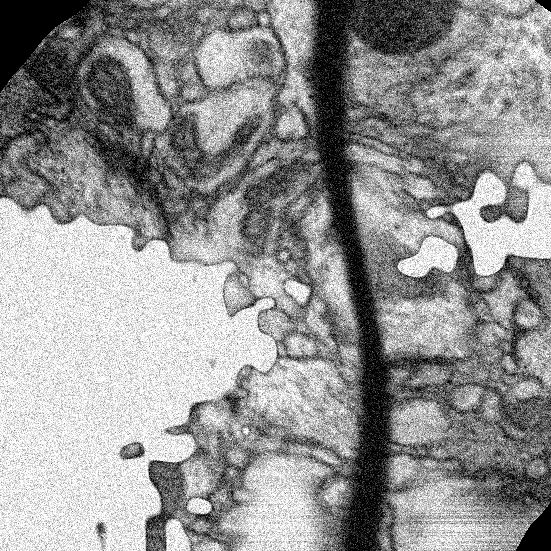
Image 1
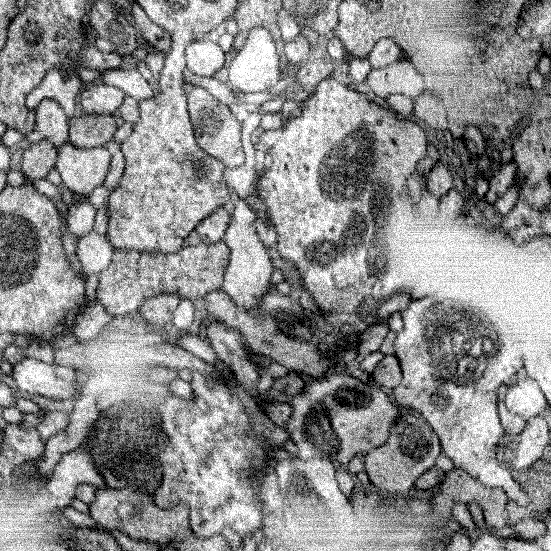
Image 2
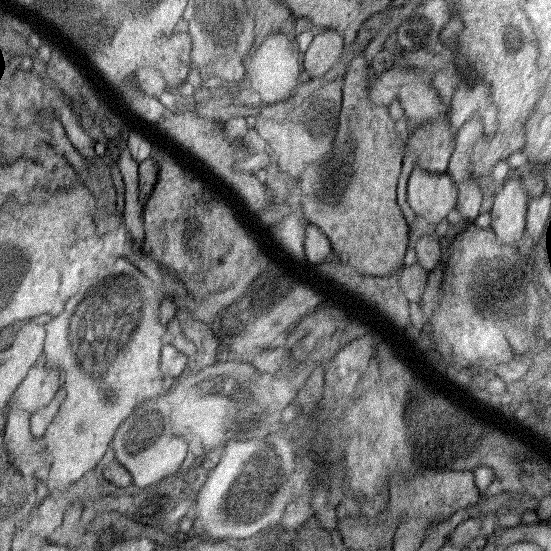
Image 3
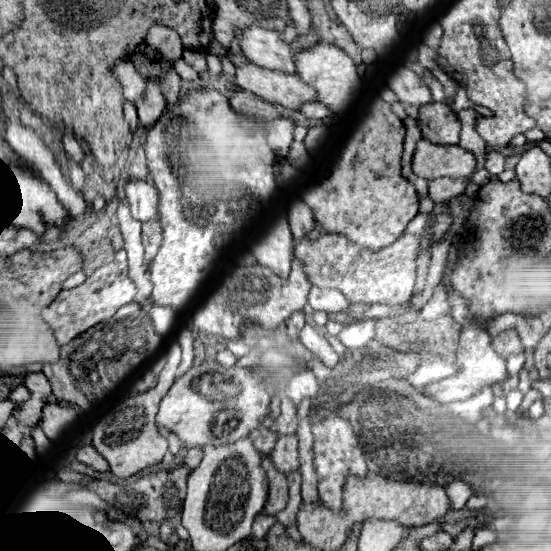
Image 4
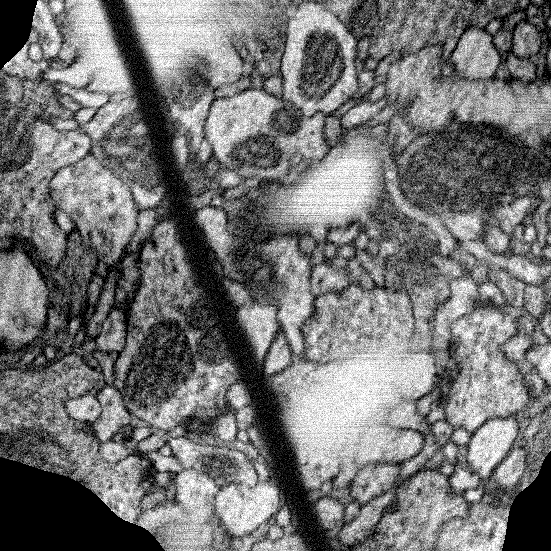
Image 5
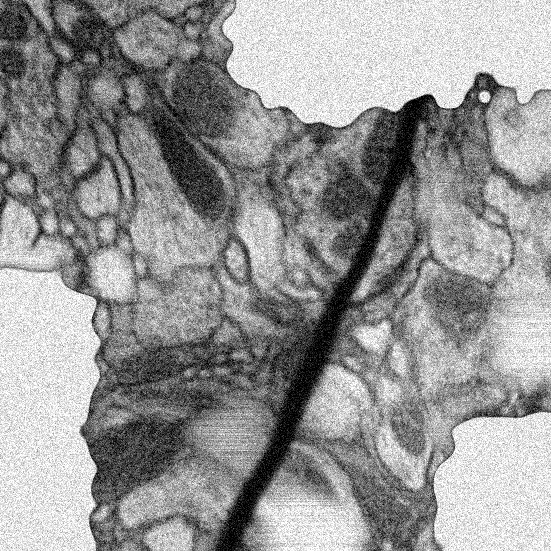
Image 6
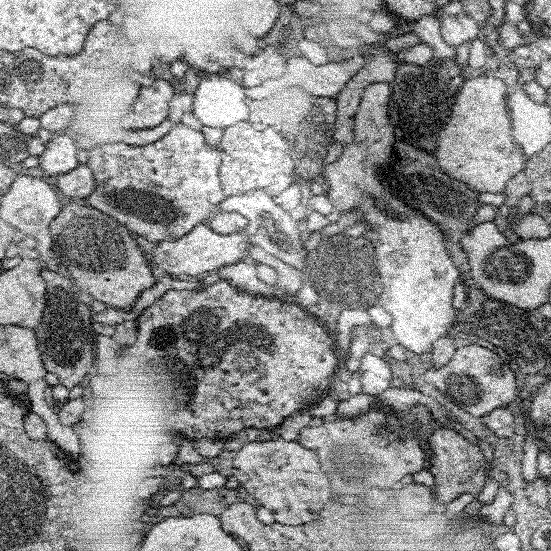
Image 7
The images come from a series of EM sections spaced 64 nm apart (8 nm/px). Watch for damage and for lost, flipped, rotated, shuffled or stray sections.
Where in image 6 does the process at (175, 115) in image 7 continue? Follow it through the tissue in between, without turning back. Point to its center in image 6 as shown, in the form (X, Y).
(106, 229)

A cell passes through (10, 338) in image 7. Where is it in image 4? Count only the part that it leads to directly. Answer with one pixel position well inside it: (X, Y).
(264, 48)

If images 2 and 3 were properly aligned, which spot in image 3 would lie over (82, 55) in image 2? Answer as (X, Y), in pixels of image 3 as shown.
(457, 60)

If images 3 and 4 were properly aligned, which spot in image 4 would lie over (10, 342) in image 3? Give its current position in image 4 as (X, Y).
(14, 384)

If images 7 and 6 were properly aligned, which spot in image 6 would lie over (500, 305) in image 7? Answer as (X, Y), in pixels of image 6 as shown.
(349, 484)

